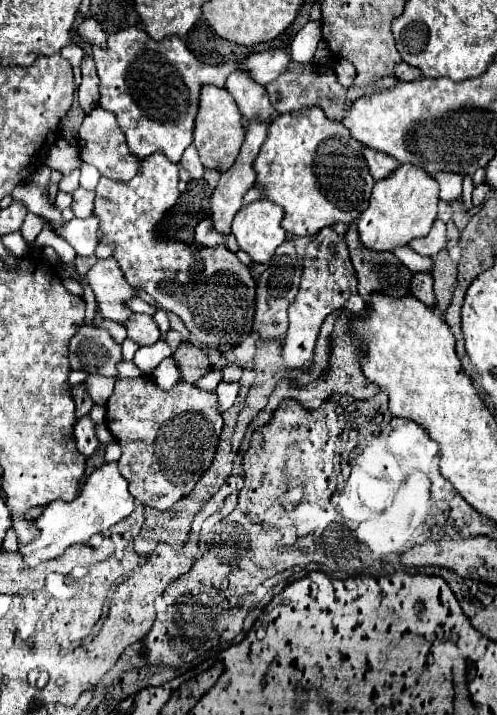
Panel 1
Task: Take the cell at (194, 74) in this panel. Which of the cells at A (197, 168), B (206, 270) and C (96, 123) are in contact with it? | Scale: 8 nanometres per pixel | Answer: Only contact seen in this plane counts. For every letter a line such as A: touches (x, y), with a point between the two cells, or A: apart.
A: touches (184, 152)
B: touches (164, 155)
C: touches (121, 130)

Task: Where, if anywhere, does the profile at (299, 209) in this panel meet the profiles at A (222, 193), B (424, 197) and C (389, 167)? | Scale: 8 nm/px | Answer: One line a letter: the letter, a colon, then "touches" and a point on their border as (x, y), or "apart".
A: touches (258, 153)
B: touches (368, 202)
C: touches (367, 165)

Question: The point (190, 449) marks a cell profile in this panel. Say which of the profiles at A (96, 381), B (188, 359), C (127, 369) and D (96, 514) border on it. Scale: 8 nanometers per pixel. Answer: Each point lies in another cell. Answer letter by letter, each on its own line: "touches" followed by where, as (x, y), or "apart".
A: touches (112, 392)
B: touches (187, 381)
C: touches (129, 377)
D: touches (127, 483)

